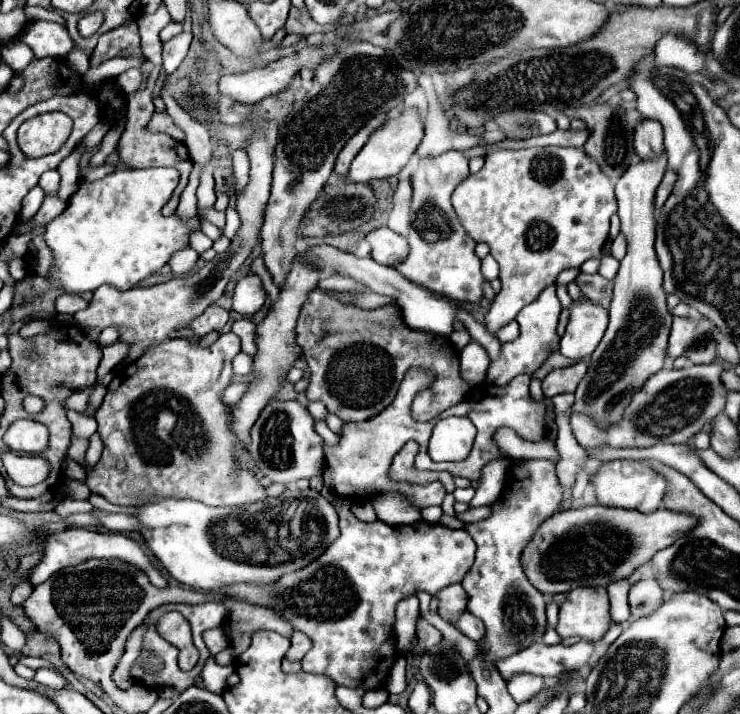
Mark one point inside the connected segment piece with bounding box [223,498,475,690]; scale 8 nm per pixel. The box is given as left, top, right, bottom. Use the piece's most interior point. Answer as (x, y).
(345, 601)

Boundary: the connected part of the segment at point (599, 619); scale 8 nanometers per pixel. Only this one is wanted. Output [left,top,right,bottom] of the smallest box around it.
[557,588,611,642]

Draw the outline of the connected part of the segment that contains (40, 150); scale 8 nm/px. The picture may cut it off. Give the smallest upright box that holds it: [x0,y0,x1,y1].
[17,112,73,158]

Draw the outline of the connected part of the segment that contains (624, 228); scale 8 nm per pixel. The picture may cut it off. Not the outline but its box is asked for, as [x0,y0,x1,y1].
[573,154,673,424]

